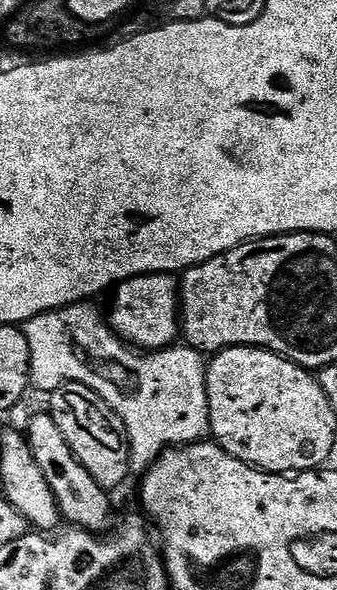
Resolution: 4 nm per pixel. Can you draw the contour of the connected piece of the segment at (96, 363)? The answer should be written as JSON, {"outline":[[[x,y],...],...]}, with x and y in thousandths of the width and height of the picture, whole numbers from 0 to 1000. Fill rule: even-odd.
{"outline":[[[226,512],[220,519],[190,519],[172,525],[154,525],[136,532],[104,536],[92,544],[71,547],[68,558],[80,569],[80,590],[92,590],[86,646],[95,659],[101,663],[134,661],[131,664],[151,664],[187,651],[220,647],[223,651],[246,651],[282,663],[356,705],[377,725],[377,732],[383,734],[383,781],[398,805],[427,805],[430,798],[475,776],[478,768],[501,761],[504,756],[561,756],[570,749],[599,747],[620,736],[620,686],[614,685],[614,651],[608,649],[608,622],[614,614],[596,598],[567,592],[564,586],[516,583],[487,593],[460,593],[427,600],[421,595],[386,586],[380,580],[365,580],[359,571],[341,564],[332,553],[323,551],[315,534],[309,531],[297,532],[276,520],[276,515],[264,512]]]}

